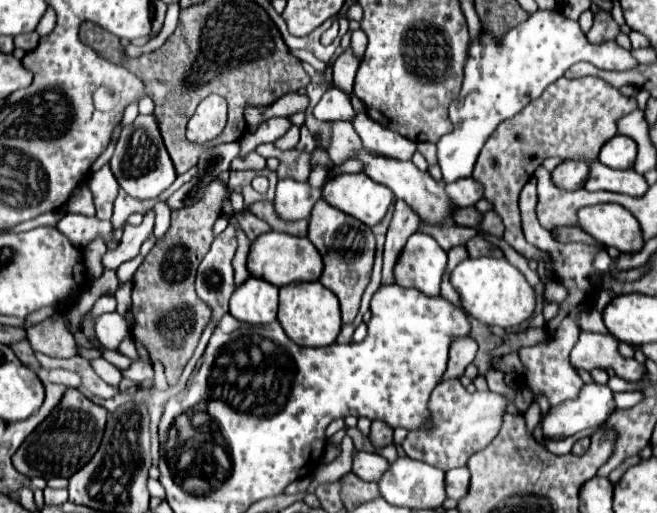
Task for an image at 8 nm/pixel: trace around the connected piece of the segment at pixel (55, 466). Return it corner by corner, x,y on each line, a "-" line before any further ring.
67,388
61,404
53,408
53,412
29,434
29,438
13,454
13,466
25,476
41,476
45,480
49,480
51,476
69,478
79,468
83,468
97,452
103,438
105,422
105,408
93,404
77,388

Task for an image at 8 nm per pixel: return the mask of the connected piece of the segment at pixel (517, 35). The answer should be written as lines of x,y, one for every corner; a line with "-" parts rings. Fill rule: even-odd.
537,10
527,22
511,28
501,38
495,38
481,24
479,36
469,44
461,92
449,106
453,132
437,142
443,180
455,182
471,176
477,154
491,132
527,106
529,100
541,96
551,82
561,78
577,62
589,62
601,70
631,70
637,66
631,52
617,42
615,52
609,52
609,44
589,44
579,22
567,18
561,10

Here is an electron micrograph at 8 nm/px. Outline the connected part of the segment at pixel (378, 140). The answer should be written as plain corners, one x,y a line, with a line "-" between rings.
365,110
355,112
353,118
353,128
363,140
363,146
375,154
389,156
389,158
399,158
399,160
411,160
415,152
415,142
403,138
401,134
373,122

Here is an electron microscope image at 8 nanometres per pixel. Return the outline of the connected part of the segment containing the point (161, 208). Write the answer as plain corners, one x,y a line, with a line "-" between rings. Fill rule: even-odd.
159,202
157,206
155,206
155,212
157,212
157,220
155,220
155,238
163,238
165,234
167,234
167,230
169,230
169,214
171,212
167,212
169,208
165,206
165,202

